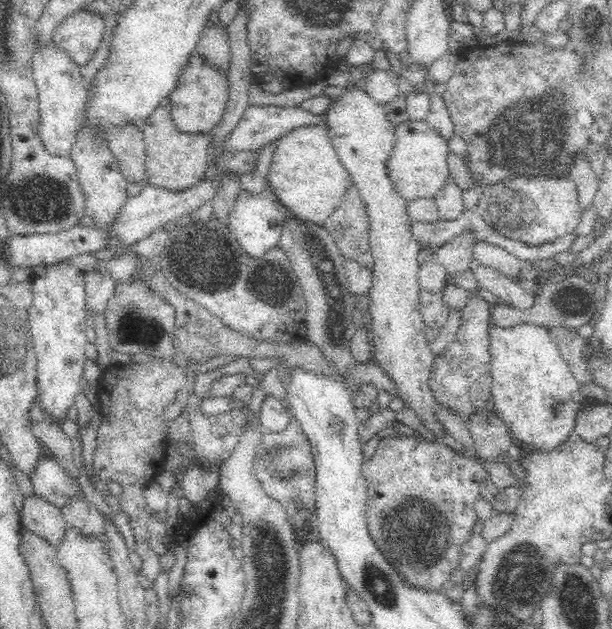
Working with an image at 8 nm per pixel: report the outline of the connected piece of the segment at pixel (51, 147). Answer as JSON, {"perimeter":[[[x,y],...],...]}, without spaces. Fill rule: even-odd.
{"perimeter":[[[51,45],[34,50],[32,77],[37,91],[39,113],[35,134],[45,147],[45,152],[58,158],[67,157],[71,146],[75,144],[79,112],[90,100],[87,82],[79,72],[79,66],[71,62],[63,51],[53,49]]]}

